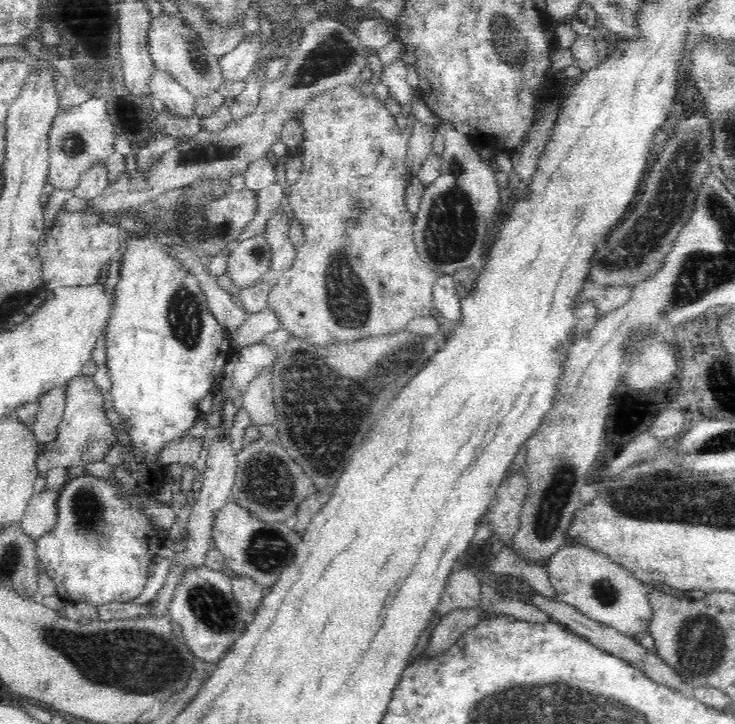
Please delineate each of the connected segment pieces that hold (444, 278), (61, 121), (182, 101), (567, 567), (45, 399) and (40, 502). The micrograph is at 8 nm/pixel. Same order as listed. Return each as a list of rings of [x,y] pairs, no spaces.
[[[438,274],[433,284],[432,301],[440,317],[456,322],[460,319],[460,300],[452,275]]]
[[[90,97],[87,102],[72,108],[59,108],[48,129],[49,182],[54,188],[71,192],[83,172],[96,161],[104,161],[114,153],[116,132],[109,121],[106,101]]]
[[[154,67],[148,77],[147,88],[151,98],[164,103],[165,110],[186,118],[195,110],[194,95],[184,88],[168,71]]]
[[[566,543],[547,560],[545,570],[557,598],[576,608],[576,611],[586,618],[633,638],[642,632],[648,632],[650,620],[654,615],[648,597],[651,589],[603,554],[579,544]]]
[[[54,388],[54,390],[46,392],[44,396],[40,396],[36,420],[30,427],[36,443],[42,447],[54,443],[59,436],[57,428],[65,409],[64,389]]]
[[[44,489],[32,495],[20,519],[22,529],[38,540],[44,533],[50,532],[58,516],[59,490]]]

